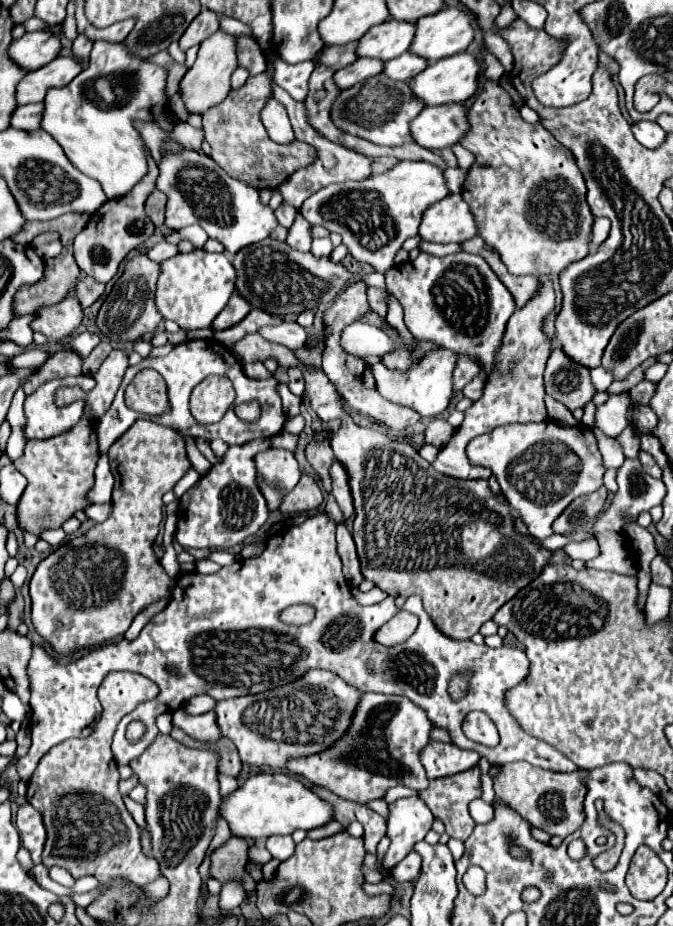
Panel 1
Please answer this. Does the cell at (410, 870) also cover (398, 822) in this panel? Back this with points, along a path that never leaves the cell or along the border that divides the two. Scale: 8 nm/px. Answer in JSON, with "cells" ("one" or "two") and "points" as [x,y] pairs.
{"cells":"two","points":[[390,871],[394,866],[396,866],[396,864],[398,864],[398,862],[400,862],[400,860],[403,860],[411,851],[413,851]]}

